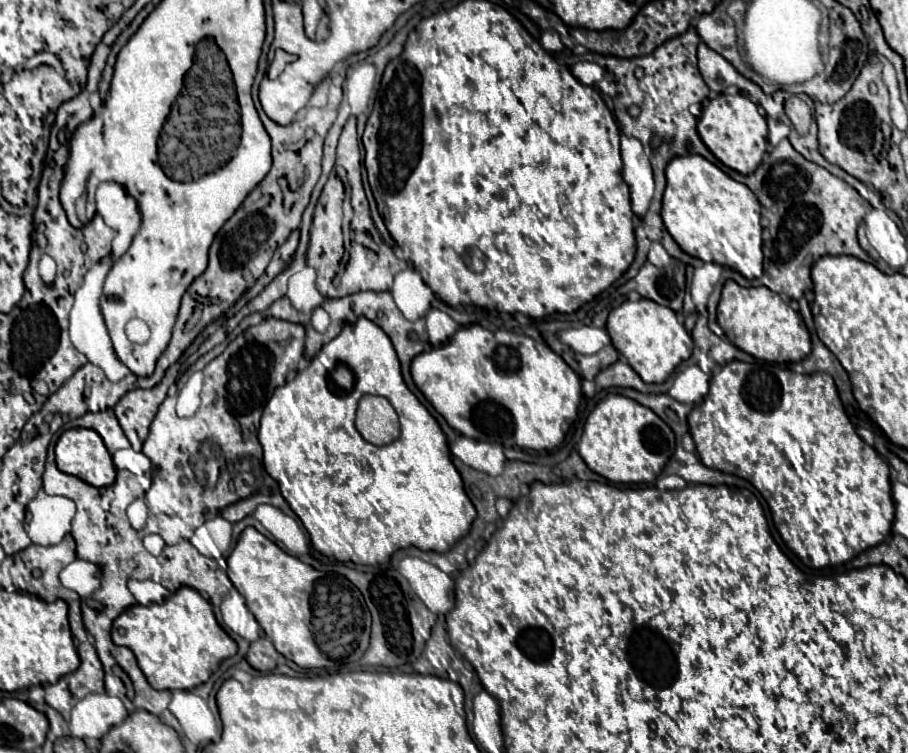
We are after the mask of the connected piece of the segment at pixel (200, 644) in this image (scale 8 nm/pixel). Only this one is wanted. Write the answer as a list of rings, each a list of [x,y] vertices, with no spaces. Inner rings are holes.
[[[180,587],[162,603],[132,605],[112,621],[112,641],[128,647],[154,689],[194,689],[210,679],[222,659],[236,653],[236,641],[218,625],[212,605],[192,587]]]

